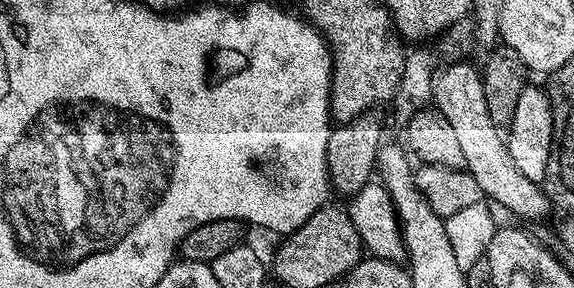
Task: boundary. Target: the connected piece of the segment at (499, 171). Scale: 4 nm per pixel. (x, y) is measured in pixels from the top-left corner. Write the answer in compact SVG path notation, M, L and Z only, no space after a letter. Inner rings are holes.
M462 61L440 68L433 85L435 109L447 117L447 122L457 134L464 168L471 173L471 177L475 177L475 181L479 181L482 196L486 200L494 199L503 210L521 219L541 219L551 210L549 197L534 180L523 175L508 152L502 128L497 127L495 121L491 121L491 113L487 113L485 86L481 84L482 72L478 68L476 71L471 63Z

